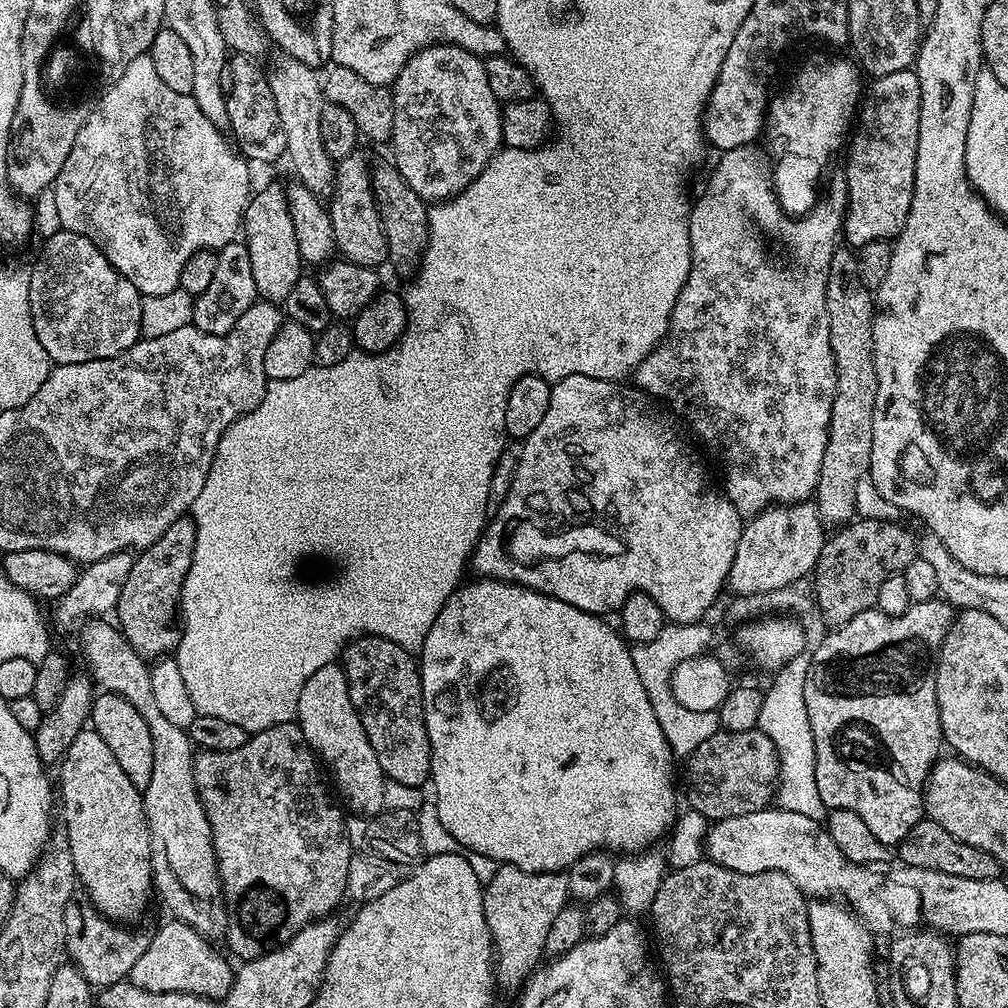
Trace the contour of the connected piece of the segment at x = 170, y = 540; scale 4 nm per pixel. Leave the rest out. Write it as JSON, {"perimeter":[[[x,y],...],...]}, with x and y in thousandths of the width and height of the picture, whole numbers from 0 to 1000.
{"perimeter":[[[184,510],[169,518],[161,532],[134,553],[132,564],[117,592],[113,604],[114,618],[125,637],[129,637],[131,644],[143,654],[166,652],[179,640],[179,586],[192,554],[193,533],[194,523],[189,511]]]}

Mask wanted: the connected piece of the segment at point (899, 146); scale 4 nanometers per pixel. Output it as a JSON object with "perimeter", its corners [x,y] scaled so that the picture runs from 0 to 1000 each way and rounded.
{"perimeter":[[[905,67],[899,69],[891,69],[887,73],[879,73],[878,75],[868,76],[864,80],[865,84],[860,84],[859,90],[855,95],[855,102],[851,108],[851,118],[847,123],[847,130],[843,135],[843,142],[840,144],[841,164],[837,167],[835,178],[841,185],[841,205],[837,207],[837,220],[835,223],[835,234],[837,234],[842,243],[846,247],[852,248],[859,240],[867,240],[868,238],[884,239],[893,233],[893,229],[899,224],[899,216],[903,212],[903,204],[907,196],[907,177],[909,176],[909,154],[911,153],[911,125],[913,124],[913,82]]]}

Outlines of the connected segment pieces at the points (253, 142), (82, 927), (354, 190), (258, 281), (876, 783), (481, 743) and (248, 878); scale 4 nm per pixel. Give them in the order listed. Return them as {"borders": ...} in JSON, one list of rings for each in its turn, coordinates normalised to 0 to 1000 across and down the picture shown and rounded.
{"borders":[[[[231,55],[228,60],[228,82],[224,87],[226,96],[226,124],[228,131],[234,134],[232,143],[235,148],[247,160],[253,159],[274,159],[283,154],[284,129],[280,129],[280,117],[276,117],[276,105],[272,105],[272,93],[266,84],[266,77],[263,68],[258,68],[259,64],[246,56]]],[[[68,896],[67,902],[63,904],[65,915],[65,931],[63,938],[68,953],[85,970],[92,981],[102,982],[113,974],[126,972],[130,969],[133,954],[141,950],[145,942],[149,929],[145,924],[130,925],[127,919],[120,919],[113,913],[107,913],[99,904],[90,899]]],[[[350,153],[335,160],[331,167],[328,198],[329,223],[336,253],[342,258],[349,259],[350,262],[376,267],[377,261],[385,258],[385,237],[369,191],[366,160],[361,160],[357,153]]],[[[280,186],[262,187],[249,191],[240,215],[240,238],[246,244],[248,264],[252,264],[252,284],[259,298],[281,303],[284,292],[292,288],[292,280],[300,273],[300,259],[292,216],[288,216],[286,192]]],[[[936,593],[920,595],[919,597],[906,597],[899,605],[899,609],[884,611],[875,609],[870,603],[860,603],[855,609],[843,613],[843,617],[832,620],[810,644],[805,644],[806,656],[799,673],[799,698],[800,707],[803,708],[804,722],[807,724],[808,771],[812,778],[812,787],[814,788],[818,803],[838,802],[847,804],[859,820],[867,826],[867,831],[878,839],[891,839],[903,827],[903,823],[915,813],[917,809],[917,778],[921,769],[925,767],[925,759],[934,749],[935,727],[933,713],[931,712],[931,692],[929,691],[929,653],[933,650],[933,642],[940,628],[940,622],[946,614],[945,600]]],[[[472,573],[469,576],[469,579],[457,578],[456,582],[448,588],[447,593],[441,597],[435,613],[431,613],[431,621],[427,621],[427,629],[423,629],[423,637],[418,641],[415,648],[419,692],[421,693],[421,715],[427,732],[427,744],[429,745],[427,782],[433,785],[431,797],[437,813],[436,820],[438,822],[441,821],[457,837],[457,839],[455,838],[457,842],[465,841],[465,843],[460,843],[472,849],[481,849],[496,857],[509,857],[520,865],[560,865],[569,855],[573,855],[573,851],[577,851],[582,845],[593,845],[602,842],[607,847],[630,847],[646,842],[650,838],[647,837],[650,833],[657,832],[658,834],[673,813],[671,786],[667,783],[666,772],[663,771],[663,753],[668,753],[669,747],[667,741],[663,739],[661,728],[657,728],[657,720],[653,720],[653,712],[649,709],[649,700],[645,700],[645,692],[641,692],[641,685],[637,682],[637,673],[633,673],[633,665],[629,665],[627,643],[623,636],[608,620],[607,624],[602,619],[604,616],[600,612],[590,611],[590,609],[581,605],[573,605],[573,601],[565,601],[565,597],[558,597],[549,591],[532,587],[529,583],[519,583],[517,579],[506,579],[503,575]]],[[[293,716],[273,718],[270,722],[247,729],[246,735],[240,740],[236,740],[236,744],[227,746],[195,745],[190,759],[192,760],[194,783],[198,789],[200,800],[204,804],[204,812],[208,815],[210,824],[210,838],[214,844],[214,860],[218,866],[220,901],[224,906],[224,913],[226,909],[226,938],[231,944],[229,947],[231,949],[233,949],[232,947],[238,948],[239,953],[251,952],[260,946],[272,943],[279,937],[288,935],[288,931],[292,931],[292,927],[299,925],[311,913],[328,910],[329,904],[336,899],[337,892],[342,892],[345,883],[343,866],[347,863],[347,851],[351,844],[351,838],[349,838],[348,831],[345,830],[345,817],[341,814],[342,803],[336,797],[333,799],[329,795],[330,787],[327,782],[327,787],[325,787],[325,782],[321,779],[320,772],[317,771],[318,759],[315,757],[315,751],[304,736],[298,719]]]]}

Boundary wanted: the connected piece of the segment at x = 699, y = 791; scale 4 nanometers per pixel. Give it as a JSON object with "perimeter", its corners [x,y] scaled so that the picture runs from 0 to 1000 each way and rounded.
{"perimeter":[[[752,721],[742,726],[715,724],[708,727],[683,749],[680,758],[683,758],[679,762],[679,774],[683,777],[682,801],[698,809],[703,815],[744,808],[767,797],[768,787],[771,785],[771,770],[774,766],[773,752],[770,749],[768,736]]]}

